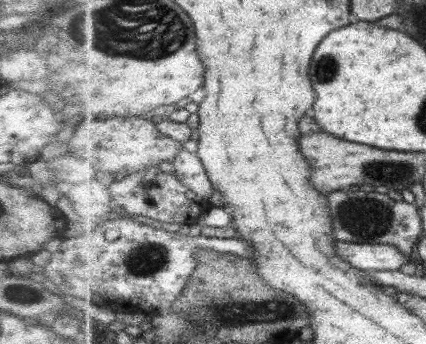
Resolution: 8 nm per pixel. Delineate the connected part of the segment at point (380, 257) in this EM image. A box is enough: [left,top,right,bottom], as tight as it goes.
[337,241,410,272]

